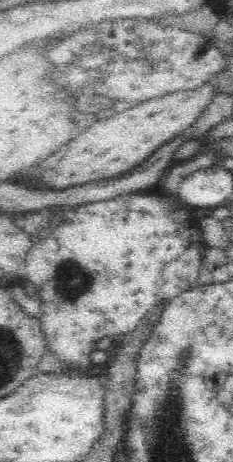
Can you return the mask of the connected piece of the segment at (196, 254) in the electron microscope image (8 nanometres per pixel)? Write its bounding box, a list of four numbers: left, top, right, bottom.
[20,193,206,373]

